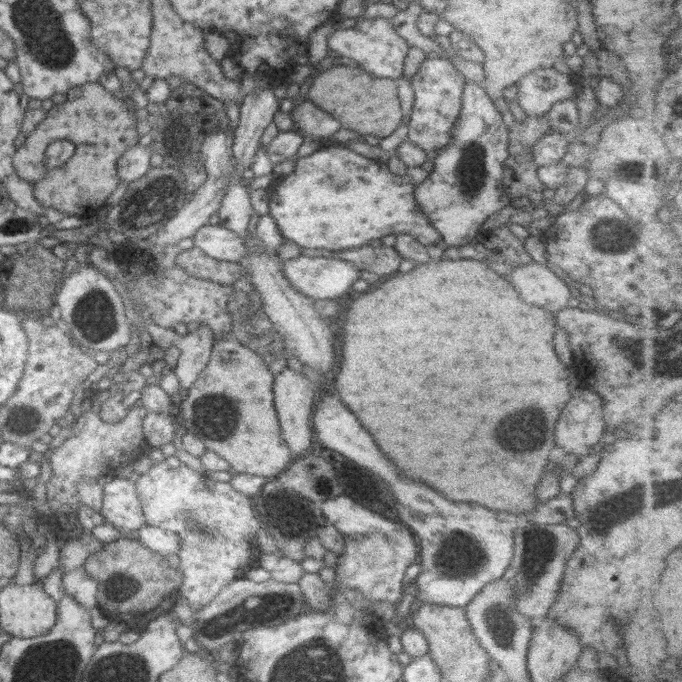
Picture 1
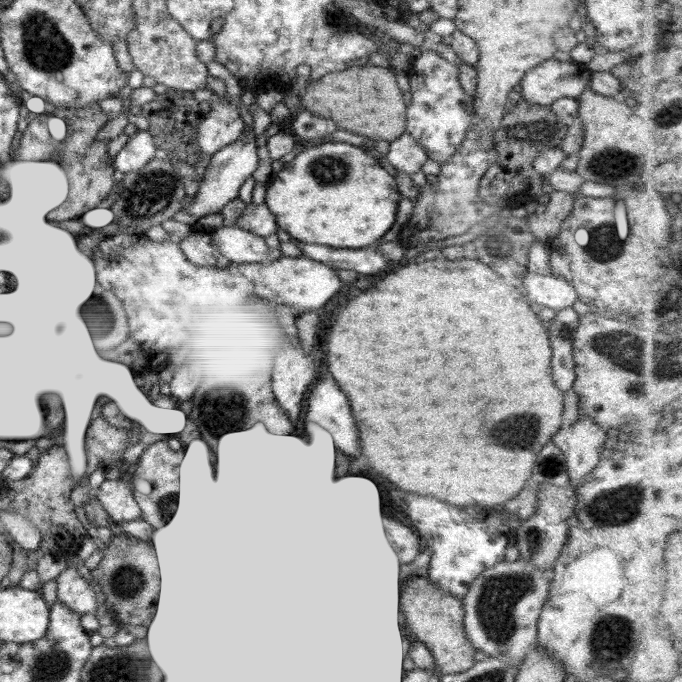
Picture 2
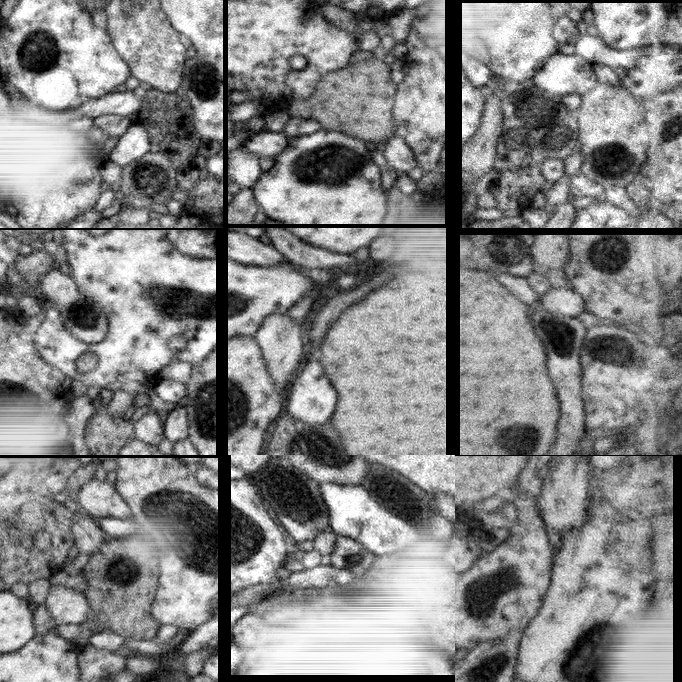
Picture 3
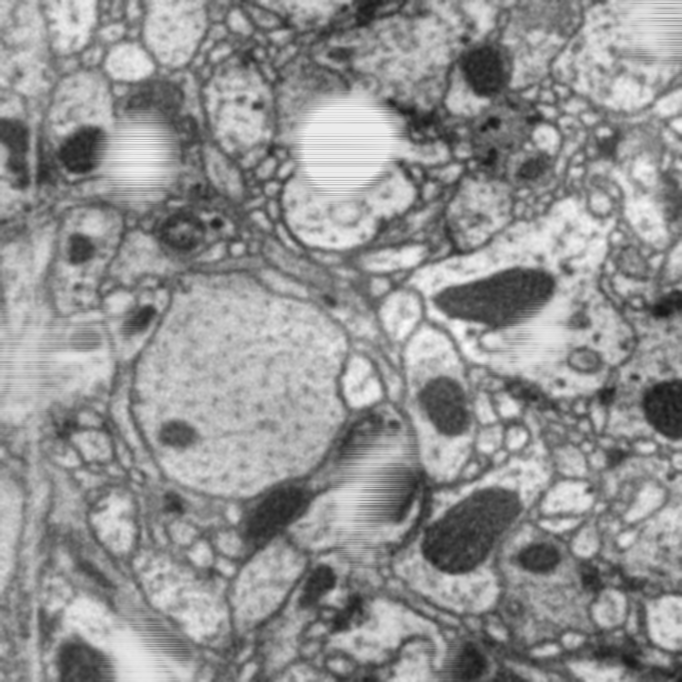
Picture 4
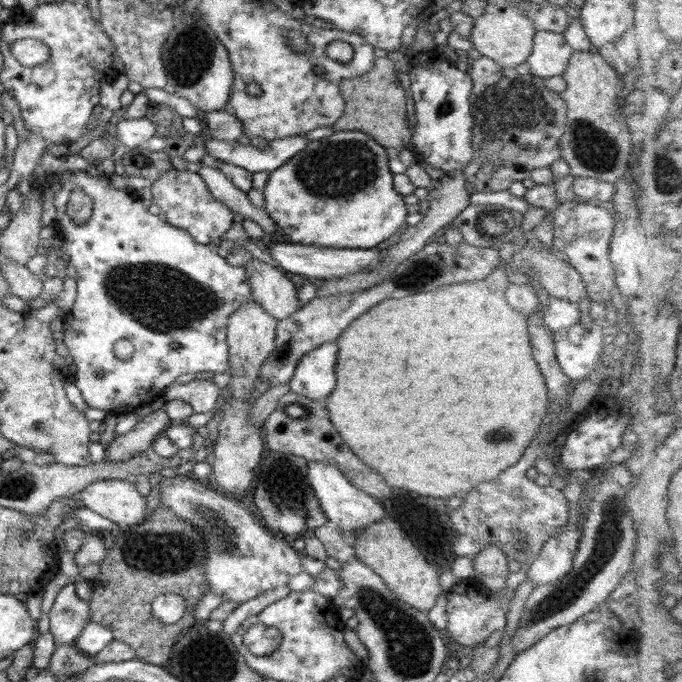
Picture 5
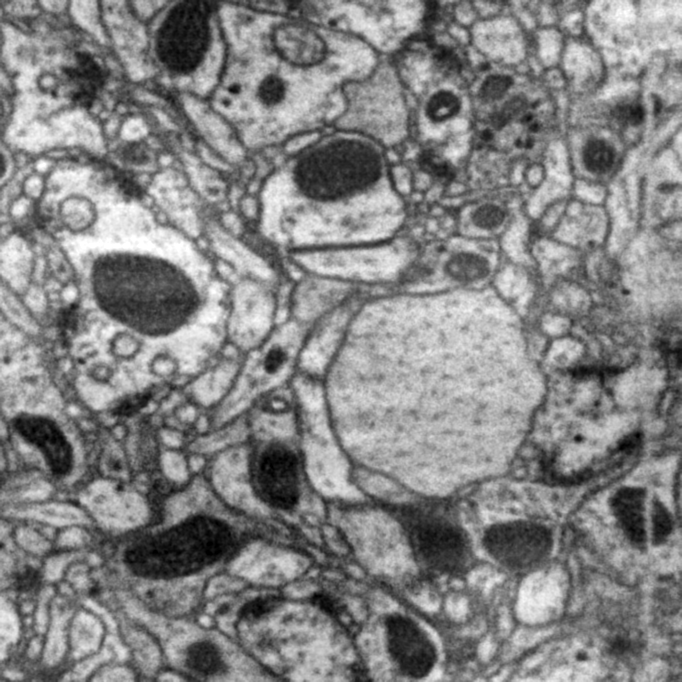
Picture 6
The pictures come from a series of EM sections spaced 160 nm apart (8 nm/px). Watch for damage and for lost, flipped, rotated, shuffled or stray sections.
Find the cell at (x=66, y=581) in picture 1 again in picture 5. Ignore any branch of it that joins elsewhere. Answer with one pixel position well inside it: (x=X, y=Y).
(x=68, y=615)

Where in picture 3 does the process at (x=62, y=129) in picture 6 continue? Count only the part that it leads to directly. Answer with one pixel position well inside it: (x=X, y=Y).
(x=50, y=51)

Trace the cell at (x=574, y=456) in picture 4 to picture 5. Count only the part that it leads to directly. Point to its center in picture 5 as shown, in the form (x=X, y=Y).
(x=139, y=438)

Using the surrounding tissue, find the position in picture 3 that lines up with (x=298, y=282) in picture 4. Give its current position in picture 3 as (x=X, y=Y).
(x=374, y=282)

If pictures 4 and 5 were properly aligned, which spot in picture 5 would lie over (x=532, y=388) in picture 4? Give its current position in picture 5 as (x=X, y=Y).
(x=149, y=388)

